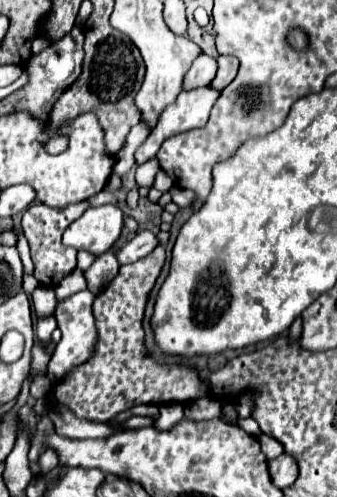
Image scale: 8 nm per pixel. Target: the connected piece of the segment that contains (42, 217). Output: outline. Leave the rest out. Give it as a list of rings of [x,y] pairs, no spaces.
[[[88,200],[68,204],[64,208],[52,208],[52,206],[46,206],[42,202],[34,202],[24,212],[24,216],[22,216],[22,232],[24,232],[24,236],[28,238],[28,244],[30,244],[32,262],[34,262],[34,276],[38,278],[38,282],[42,286],[50,286],[50,288],[58,286],[62,282],[62,278],[66,278],[76,268],[76,250],[62,244],[62,234],[88,208],[90,208]]]

